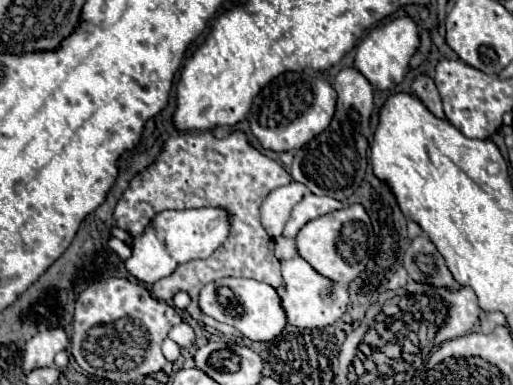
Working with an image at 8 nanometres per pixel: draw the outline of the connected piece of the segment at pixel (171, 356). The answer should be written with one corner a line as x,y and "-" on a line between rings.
165,339
165,343
162,343
162,352
169,361
177,361
179,359
179,355
181,355
181,347
175,343
175,341
171,341
171,339

